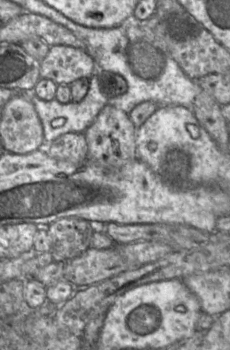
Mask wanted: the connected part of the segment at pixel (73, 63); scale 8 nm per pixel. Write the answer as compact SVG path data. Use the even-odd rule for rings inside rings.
M54 45L41 61L40 77L51 79L58 85L70 86L79 79L90 78L97 70L96 62L85 50Z

